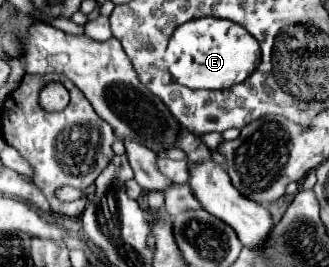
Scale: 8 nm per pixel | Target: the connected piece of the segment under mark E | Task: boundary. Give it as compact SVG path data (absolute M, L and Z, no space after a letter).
M198 18L182 24L168 40L166 60L172 80L192 90L222 90L246 80L260 64L260 46L252 34L232 20Z

